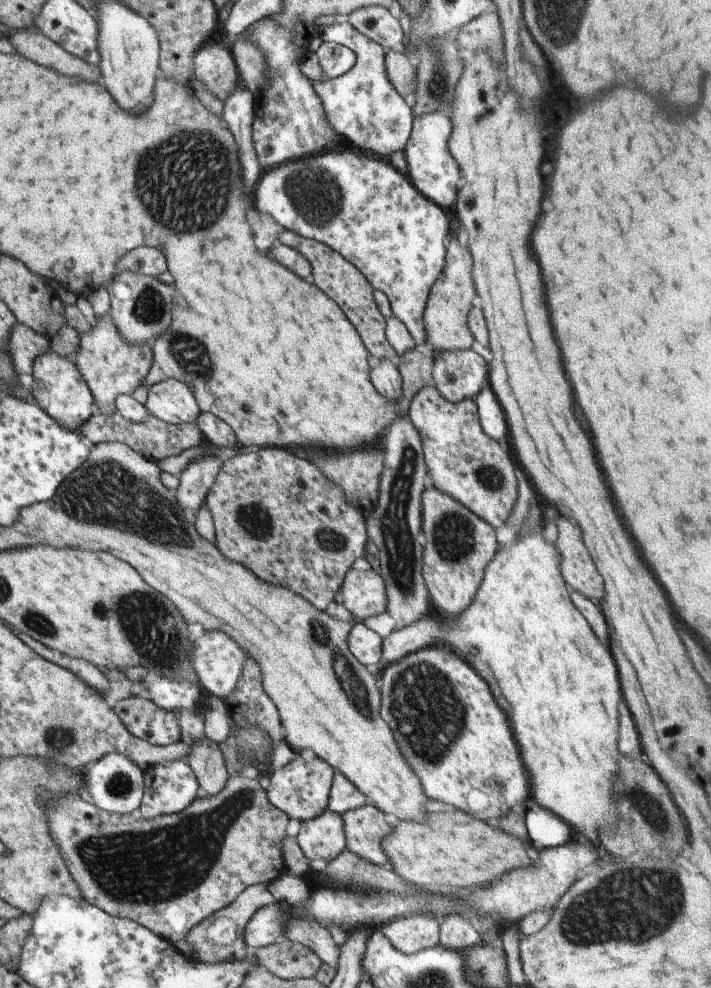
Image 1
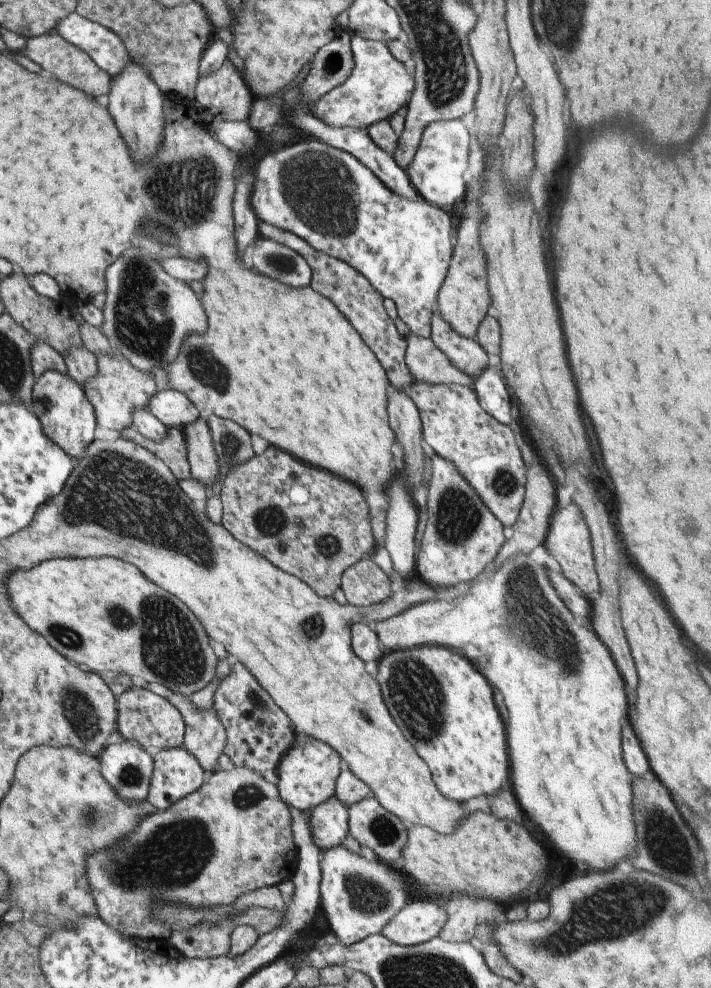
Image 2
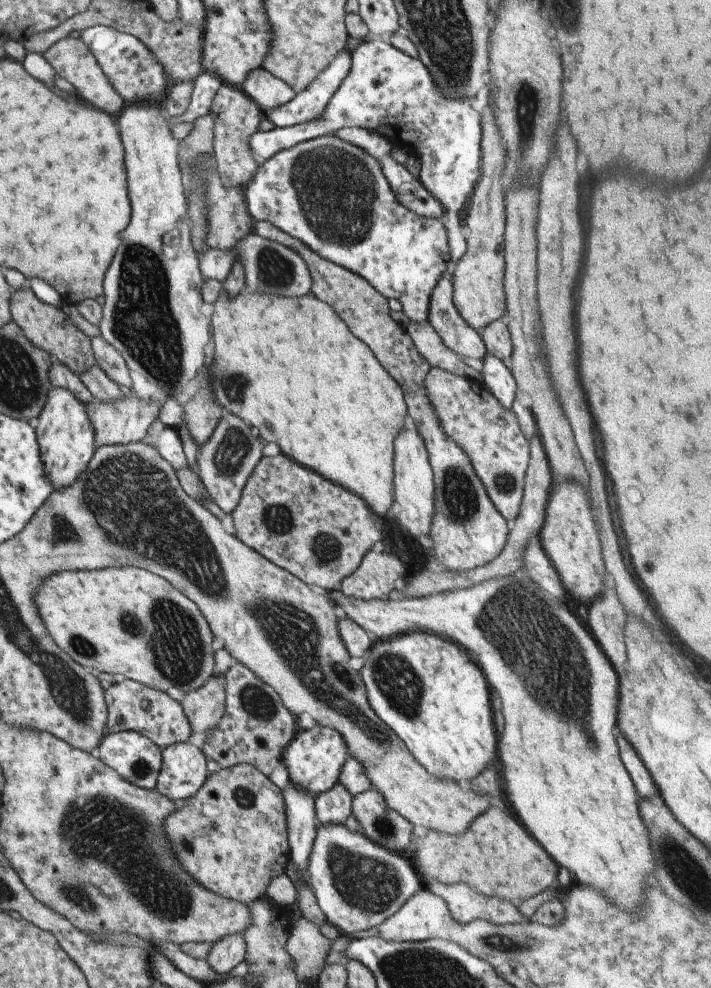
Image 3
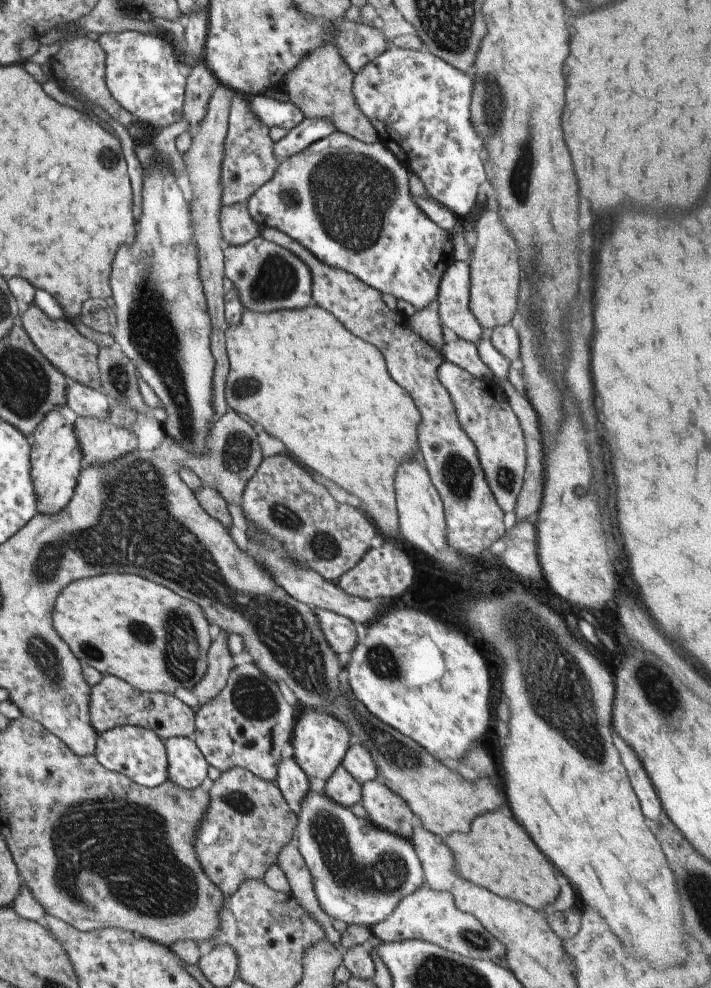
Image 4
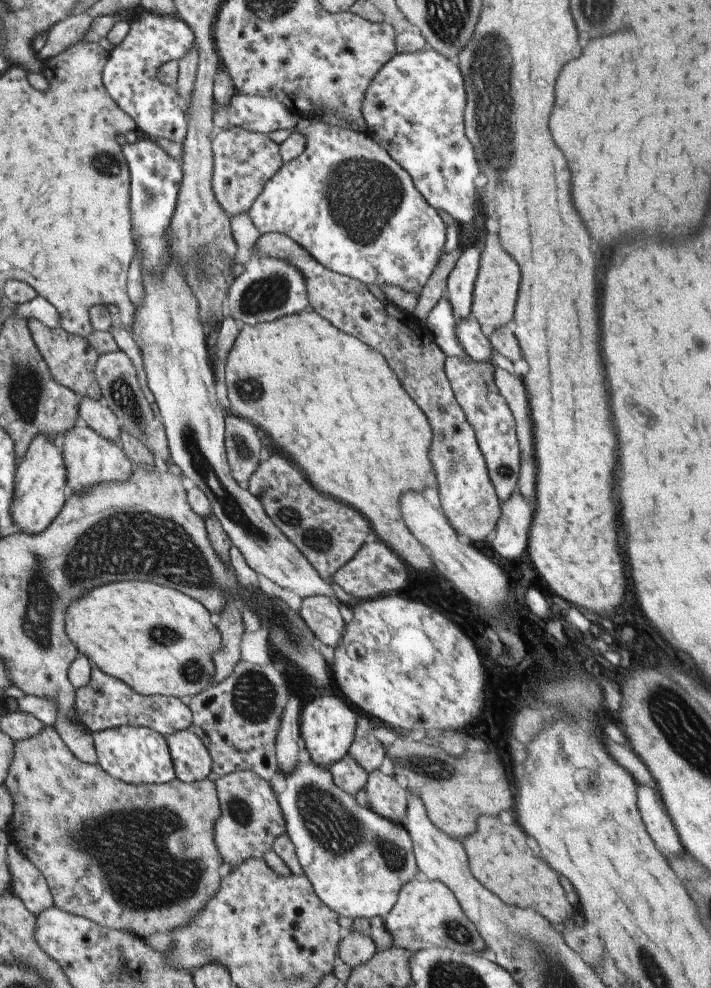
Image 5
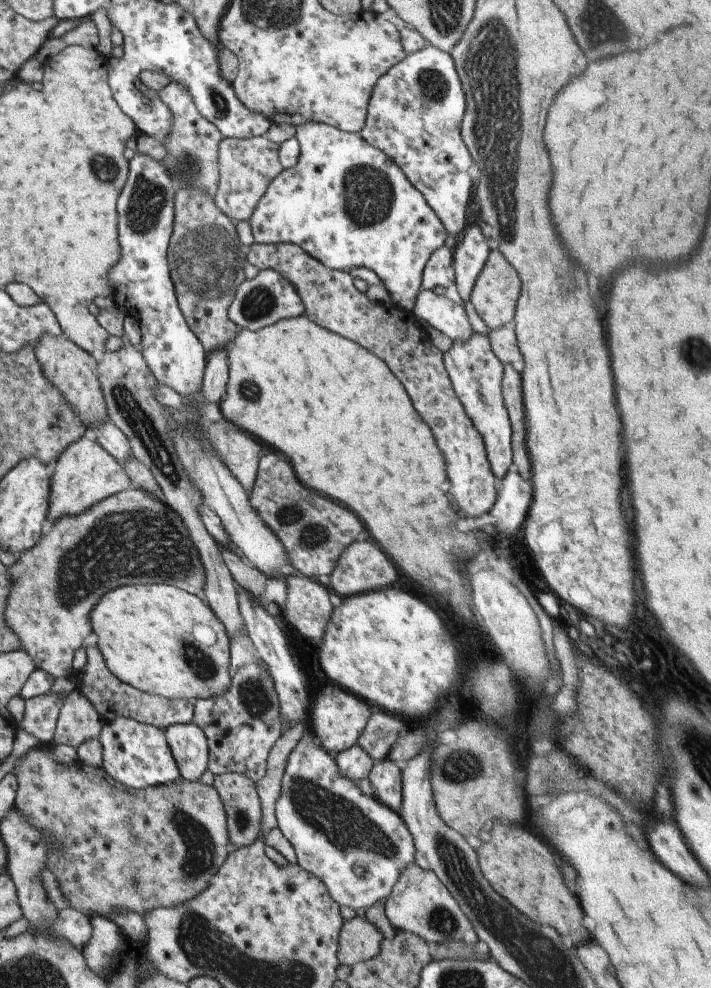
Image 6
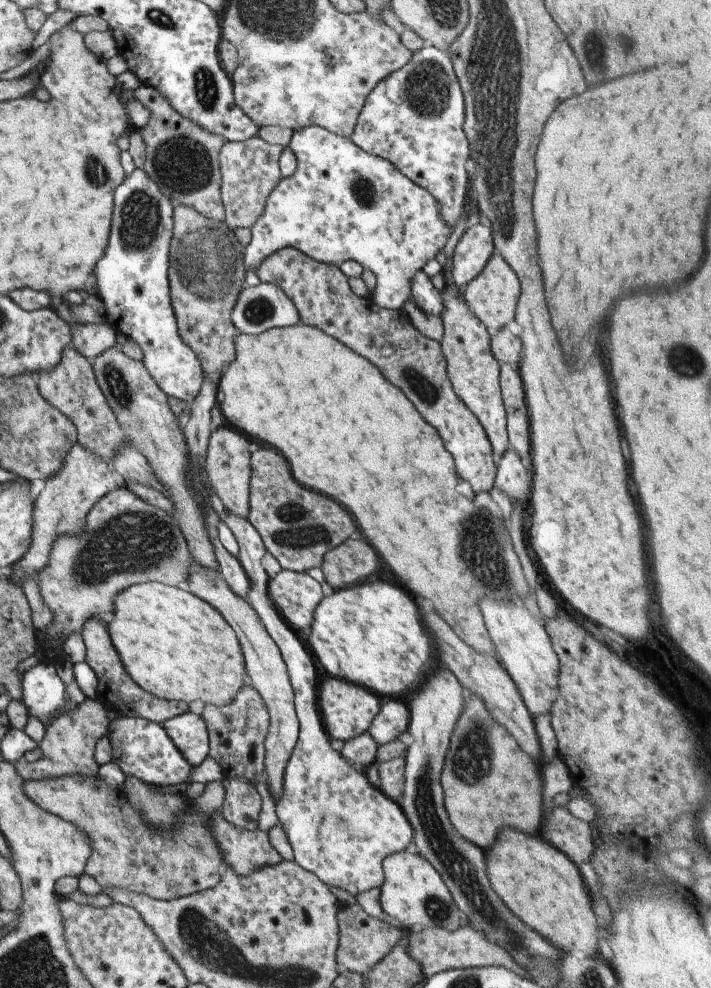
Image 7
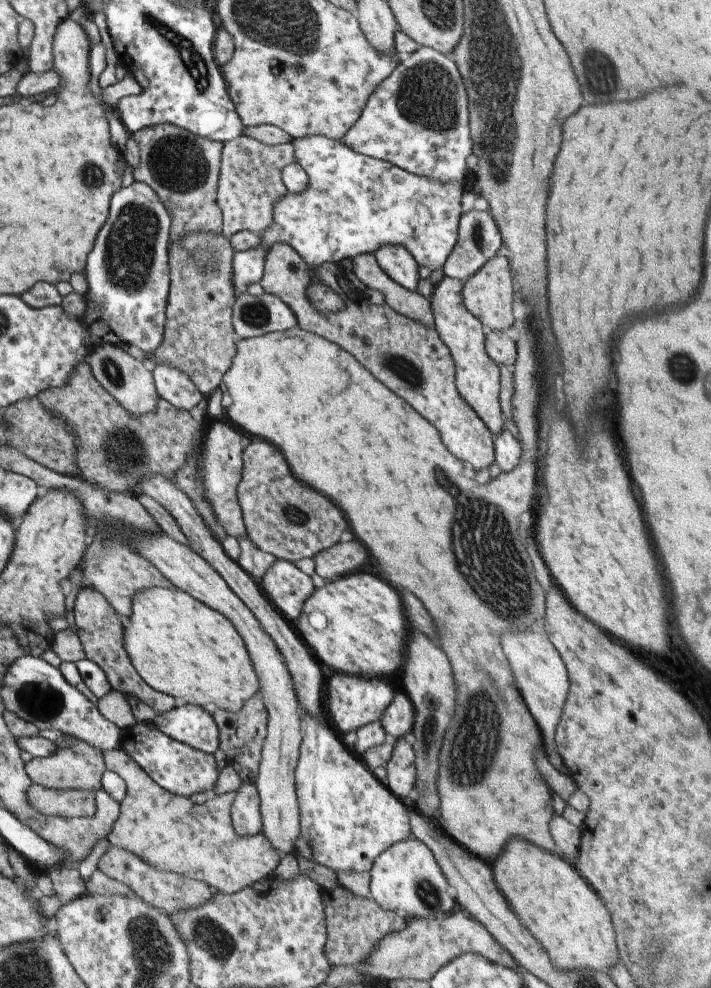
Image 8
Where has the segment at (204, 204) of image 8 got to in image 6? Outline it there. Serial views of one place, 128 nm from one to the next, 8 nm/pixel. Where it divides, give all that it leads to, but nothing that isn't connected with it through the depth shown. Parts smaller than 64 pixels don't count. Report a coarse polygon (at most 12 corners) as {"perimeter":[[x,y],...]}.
{"perimeter":[[185,86],[157,90],[171,112],[159,160],[173,188],[211,200],[221,133]]}

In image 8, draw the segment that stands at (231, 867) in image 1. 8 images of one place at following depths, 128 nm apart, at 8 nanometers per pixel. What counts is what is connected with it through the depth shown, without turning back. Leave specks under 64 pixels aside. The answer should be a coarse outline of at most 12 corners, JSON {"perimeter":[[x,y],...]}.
{"perimeter":[[254,783],[235,791],[230,819],[235,834],[261,830],[260,796]]}

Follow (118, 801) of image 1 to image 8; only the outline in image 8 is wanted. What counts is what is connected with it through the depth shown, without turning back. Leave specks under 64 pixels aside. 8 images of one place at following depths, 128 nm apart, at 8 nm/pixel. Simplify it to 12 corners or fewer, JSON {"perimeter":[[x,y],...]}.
{"perimeter":[[153,722],[121,730],[120,750],[163,790],[211,794],[211,754]]}

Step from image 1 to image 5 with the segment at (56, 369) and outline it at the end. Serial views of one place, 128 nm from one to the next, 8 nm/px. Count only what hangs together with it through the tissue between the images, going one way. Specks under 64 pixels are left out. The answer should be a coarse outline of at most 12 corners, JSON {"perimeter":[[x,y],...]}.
{"perimeter":[[35,436],[15,468],[13,524],[39,534],[68,495],[58,441]]}

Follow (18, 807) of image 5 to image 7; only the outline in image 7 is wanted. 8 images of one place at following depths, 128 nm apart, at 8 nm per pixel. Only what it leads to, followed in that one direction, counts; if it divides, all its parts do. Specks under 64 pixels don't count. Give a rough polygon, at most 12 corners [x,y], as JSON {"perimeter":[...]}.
{"perimeter":[[98,776],[23,781],[81,830],[82,874],[170,901],[219,882],[221,780],[171,830],[147,828]]}

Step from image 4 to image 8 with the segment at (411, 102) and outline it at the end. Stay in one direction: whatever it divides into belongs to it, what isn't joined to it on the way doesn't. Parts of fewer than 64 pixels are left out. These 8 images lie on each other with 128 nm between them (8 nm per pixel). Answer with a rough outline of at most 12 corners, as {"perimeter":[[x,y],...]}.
{"perimeter":[[419,46],[339,141],[437,183],[472,153],[451,57]]}

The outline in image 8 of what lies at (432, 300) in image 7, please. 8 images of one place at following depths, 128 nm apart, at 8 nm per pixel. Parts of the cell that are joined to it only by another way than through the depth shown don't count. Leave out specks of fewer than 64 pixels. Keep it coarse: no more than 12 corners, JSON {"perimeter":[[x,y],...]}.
{"perimeter":[[402,247],[373,254],[388,278],[417,290],[419,267]]}

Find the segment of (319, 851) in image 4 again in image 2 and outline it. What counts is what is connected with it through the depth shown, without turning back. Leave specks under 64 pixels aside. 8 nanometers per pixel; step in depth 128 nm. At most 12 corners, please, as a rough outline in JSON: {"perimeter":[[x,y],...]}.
{"perimeter":[[343,844],[321,850],[318,909],[343,946],[407,900],[400,868]]}

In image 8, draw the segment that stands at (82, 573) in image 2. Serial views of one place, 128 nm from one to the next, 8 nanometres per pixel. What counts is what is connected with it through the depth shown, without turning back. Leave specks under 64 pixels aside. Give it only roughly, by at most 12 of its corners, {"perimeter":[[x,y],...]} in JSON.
{"perimeter":[[173,586],[131,596],[153,690],[237,712],[259,692],[233,622]]}

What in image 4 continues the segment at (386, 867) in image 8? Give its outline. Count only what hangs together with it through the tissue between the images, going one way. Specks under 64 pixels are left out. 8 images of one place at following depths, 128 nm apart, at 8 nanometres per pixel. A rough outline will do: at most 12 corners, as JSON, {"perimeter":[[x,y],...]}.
{"perimeter":[[421,884],[368,931],[465,958],[505,955],[449,892]]}

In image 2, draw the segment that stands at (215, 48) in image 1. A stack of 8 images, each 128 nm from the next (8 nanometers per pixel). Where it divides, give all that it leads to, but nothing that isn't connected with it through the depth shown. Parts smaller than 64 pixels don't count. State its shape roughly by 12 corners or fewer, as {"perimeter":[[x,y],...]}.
{"perimeter":[[229,59],[193,98],[218,122],[247,121],[255,96]]}

